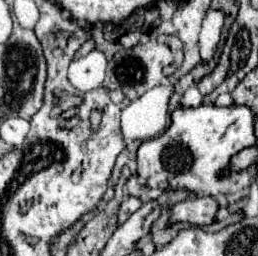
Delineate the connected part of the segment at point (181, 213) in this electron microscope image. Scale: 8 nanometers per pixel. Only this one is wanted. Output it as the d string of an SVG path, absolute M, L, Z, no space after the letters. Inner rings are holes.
M189 197L171 207L169 225L173 223L189 223L197 227L211 225L215 221L217 207L219 205L213 197Z

